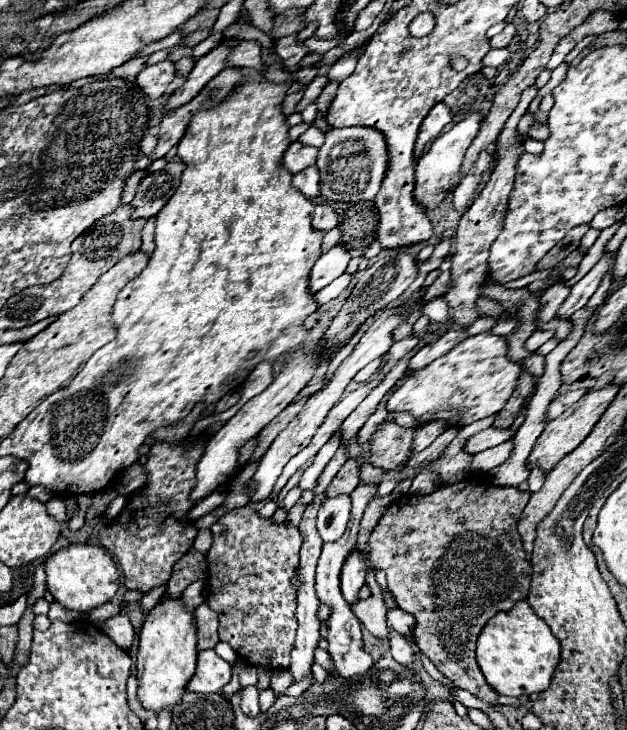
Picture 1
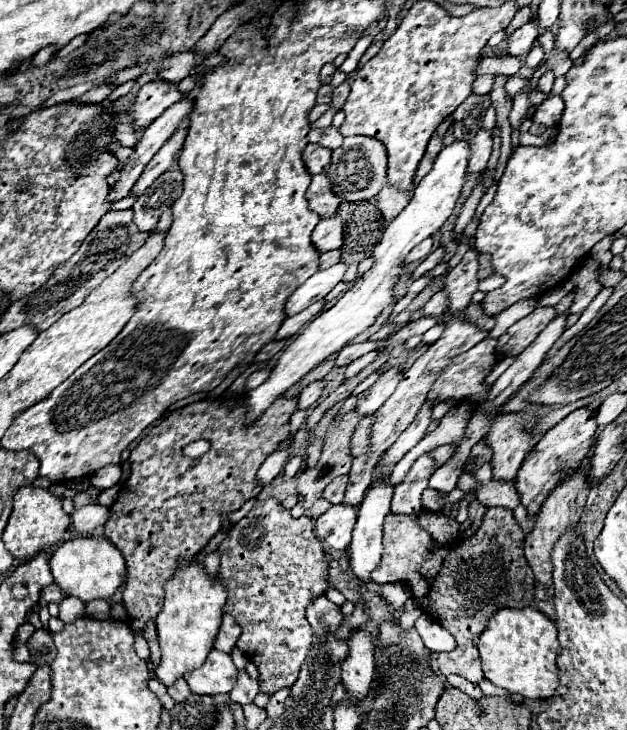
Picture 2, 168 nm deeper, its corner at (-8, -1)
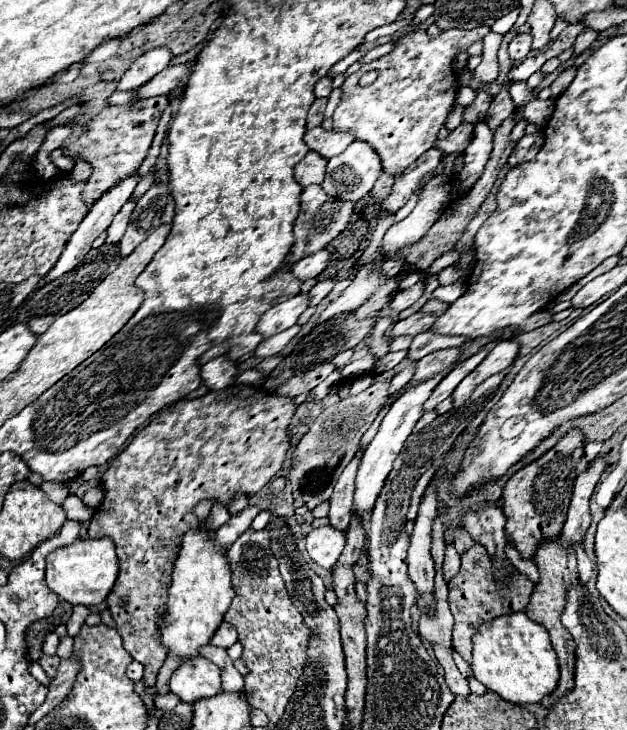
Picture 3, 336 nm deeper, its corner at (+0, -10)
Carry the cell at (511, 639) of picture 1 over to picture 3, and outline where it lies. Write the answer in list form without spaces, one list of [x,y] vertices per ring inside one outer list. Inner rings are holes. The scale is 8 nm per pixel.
[[[526,613],[502,615],[478,627],[472,639],[472,669],[480,683],[516,705],[540,703],[556,689],[560,679],[558,655],[552,649],[548,631],[528,619]]]

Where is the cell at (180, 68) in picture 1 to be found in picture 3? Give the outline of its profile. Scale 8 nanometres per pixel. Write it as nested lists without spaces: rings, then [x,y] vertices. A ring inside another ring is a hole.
[[[156,47],[156,49],[146,51],[122,75],[122,79],[118,81],[116,91],[132,91],[132,89],[148,83],[156,73],[160,73],[162,69],[168,67],[170,59],[172,59],[172,53],[166,47]]]

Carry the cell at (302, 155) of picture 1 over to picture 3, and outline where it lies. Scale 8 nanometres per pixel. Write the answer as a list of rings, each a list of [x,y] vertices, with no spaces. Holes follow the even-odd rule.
[[[310,151],[296,167],[294,167],[294,177],[302,187],[308,187],[312,183],[322,183],[324,173],[326,173],[326,159],[314,151]]]

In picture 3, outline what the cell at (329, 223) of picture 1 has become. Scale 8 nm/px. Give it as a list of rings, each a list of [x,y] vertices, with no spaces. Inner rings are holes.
[[[322,249],[322,251],[318,251],[318,253],[314,253],[314,255],[308,255],[308,257],[300,259],[300,261],[292,267],[292,273],[294,273],[296,279],[300,279],[300,281],[308,281],[308,279],[318,277],[318,275],[324,271],[326,263],[328,263],[328,251]]]

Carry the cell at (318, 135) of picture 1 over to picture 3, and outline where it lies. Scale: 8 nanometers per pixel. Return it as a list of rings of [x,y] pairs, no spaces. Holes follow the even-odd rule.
[[[322,125],[306,131],[306,145],[310,147],[310,151],[320,153],[324,159],[340,155],[354,139],[356,137],[352,131],[338,131],[338,129],[326,131]]]

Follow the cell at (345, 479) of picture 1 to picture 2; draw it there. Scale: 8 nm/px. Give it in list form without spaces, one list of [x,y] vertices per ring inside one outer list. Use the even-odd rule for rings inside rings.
[[[346,474],[340,476],[340,478],[334,478],[334,480],[326,486],[326,490],[324,490],[324,498],[326,498],[330,504],[338,504],[338,502],[342,502],[346,484],[348,484],[348,476],[346,476]]]

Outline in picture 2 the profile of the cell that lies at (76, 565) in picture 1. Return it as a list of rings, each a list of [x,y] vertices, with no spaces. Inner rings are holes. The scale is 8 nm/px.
[[[74,538],[60,544],[50,558],[50,570],[62,592],[66,596],[80,598],[84,604],[92,600],[110,600],[126,578],[126,562],[122,552],[112,542],[96,538]]]

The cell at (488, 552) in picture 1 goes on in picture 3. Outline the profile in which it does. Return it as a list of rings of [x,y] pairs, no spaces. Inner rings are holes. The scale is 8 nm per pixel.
[[[478,543],[466,551],[462,555],[462,567],[458,571],[458,575],[450,581],[450,609],[452,609],[452,615],[456,619],[454,623],[454,633],[452,633],[452,643],[454,643],[454,651],[458,651],[468,663],[472,661],[472,635],[476,633],[478,625],[486,623],[486,621],[492,621],[500,615],[508,615],[508,613],[516,613],[516,611],[524,611],[528,601],[530,601],[530,595],[532,595],[532,589],[534,589],[534,583],[518,573],[510,579],[508,587],[504,583],[498,583],[494,577],[492,577],[492,571],[494,571],[494,565],[492,565],[492,557],[486,553],[484,547],[480,547]]]

